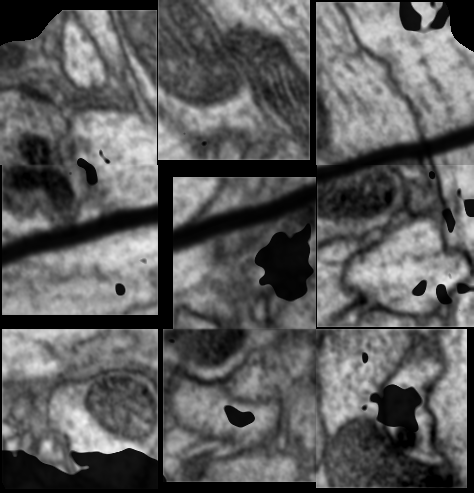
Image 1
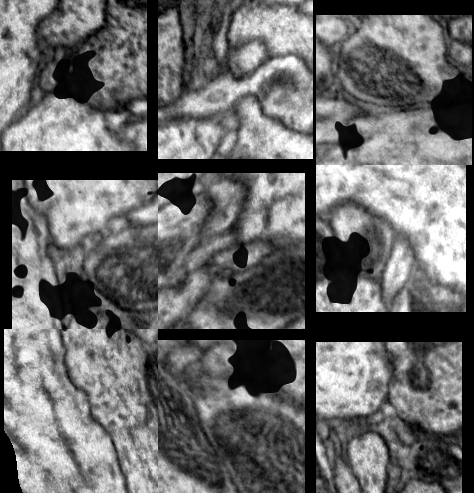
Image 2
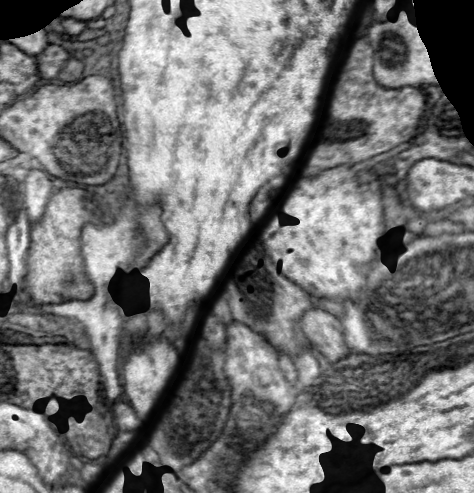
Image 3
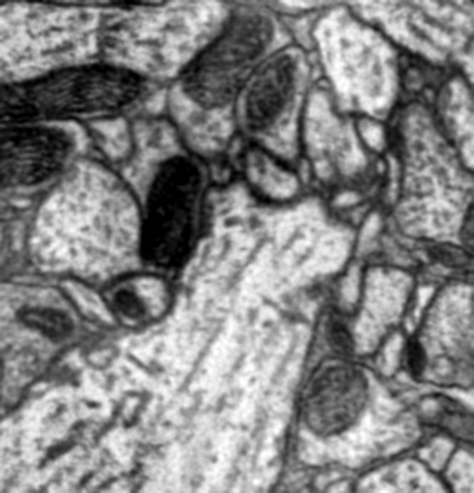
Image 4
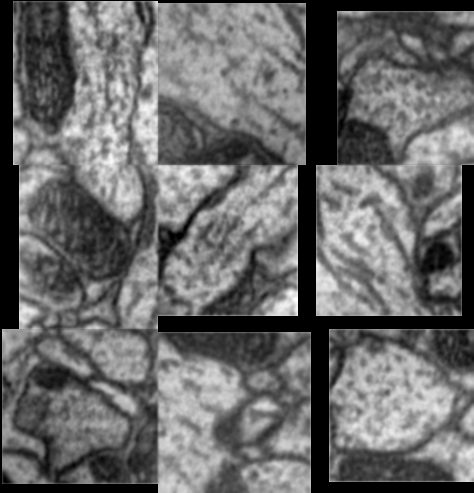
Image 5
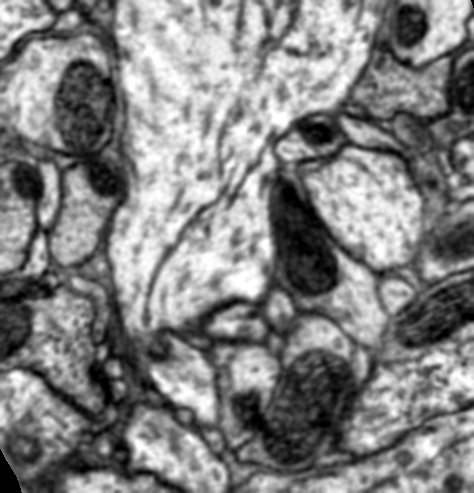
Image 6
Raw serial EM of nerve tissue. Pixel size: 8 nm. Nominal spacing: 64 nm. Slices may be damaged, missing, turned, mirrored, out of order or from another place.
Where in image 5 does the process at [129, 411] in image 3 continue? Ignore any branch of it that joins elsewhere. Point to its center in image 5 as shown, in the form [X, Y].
[458, 43]

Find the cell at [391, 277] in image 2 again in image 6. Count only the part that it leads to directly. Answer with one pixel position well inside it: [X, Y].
[359, 131]

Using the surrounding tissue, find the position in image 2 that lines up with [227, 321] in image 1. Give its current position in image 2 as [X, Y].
[273, 127]

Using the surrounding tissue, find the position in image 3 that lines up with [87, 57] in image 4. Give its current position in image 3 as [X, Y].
[377, 417]

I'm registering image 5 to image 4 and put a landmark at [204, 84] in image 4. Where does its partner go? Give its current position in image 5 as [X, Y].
[50, 200]

